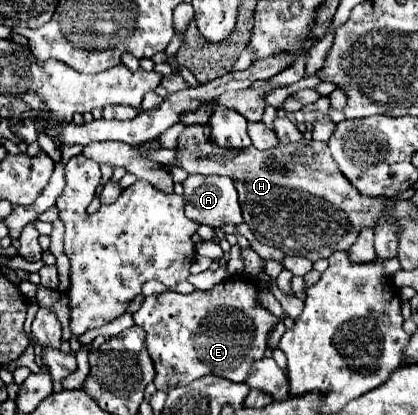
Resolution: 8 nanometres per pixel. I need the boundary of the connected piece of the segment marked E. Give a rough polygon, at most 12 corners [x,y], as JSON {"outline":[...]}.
{"outline":[[254,281],[144,299],[154,387],[244,383],[276,319]]}

